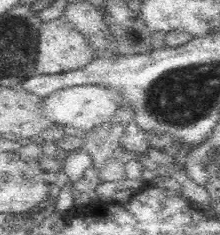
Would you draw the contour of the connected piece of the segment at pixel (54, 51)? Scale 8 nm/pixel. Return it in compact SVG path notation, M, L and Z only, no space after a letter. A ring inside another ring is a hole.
M65 16L42 23L37 40L35 71L57 75L79 70L95 58L93 47Z

